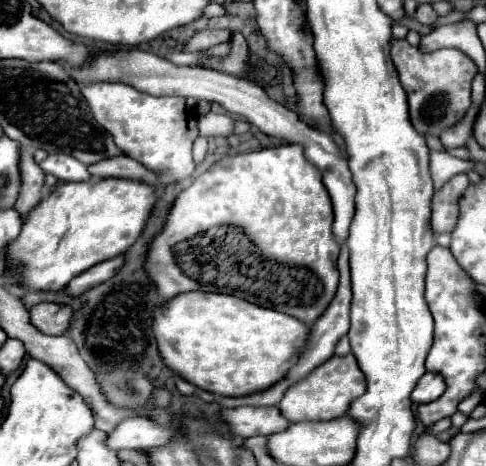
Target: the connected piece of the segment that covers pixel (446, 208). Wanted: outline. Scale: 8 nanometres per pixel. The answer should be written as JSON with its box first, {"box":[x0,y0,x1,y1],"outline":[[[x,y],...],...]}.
{"box":[433,174,469,234],"outline":[[[457,174],[453,176],[439,192],[433,196],[433,232],[443,234],[443,232],[453,232],[457,220],[459,220],[459,198],[469,186],[467,174]]]}

